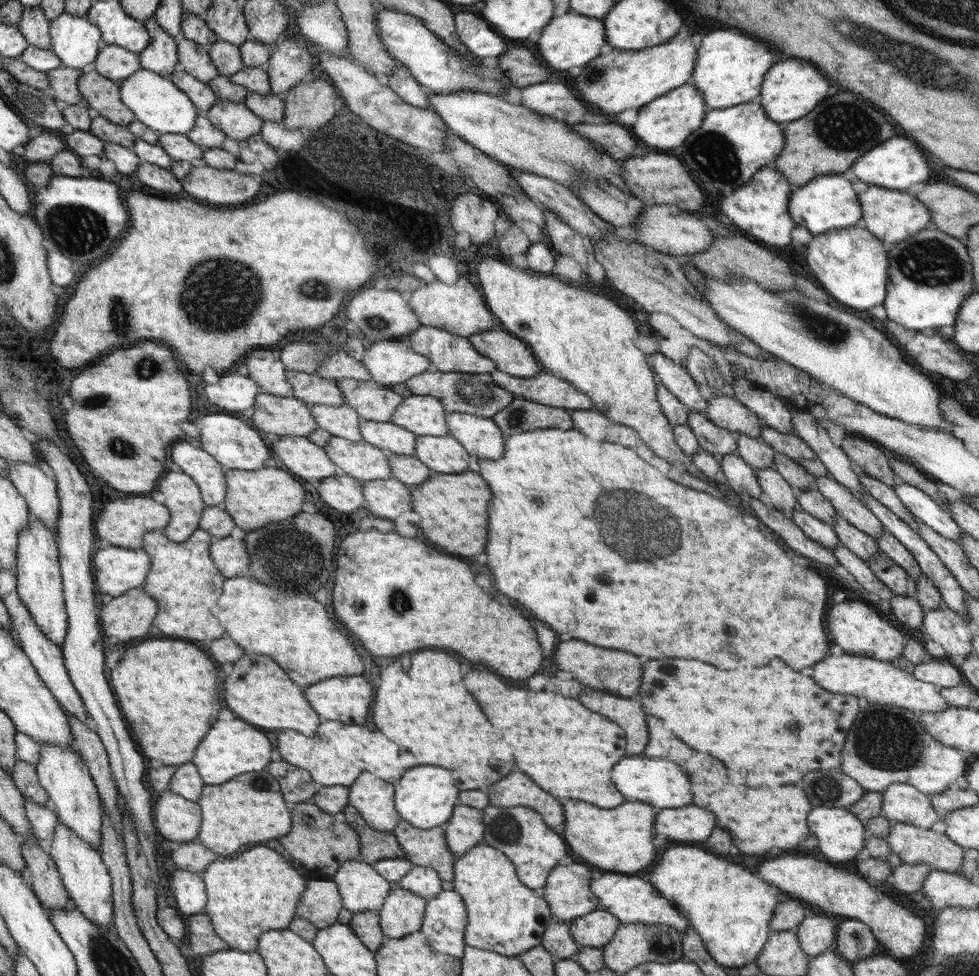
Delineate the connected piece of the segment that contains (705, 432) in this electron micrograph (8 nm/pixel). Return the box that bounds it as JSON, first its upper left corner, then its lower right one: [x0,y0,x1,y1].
[687,410,738,462]

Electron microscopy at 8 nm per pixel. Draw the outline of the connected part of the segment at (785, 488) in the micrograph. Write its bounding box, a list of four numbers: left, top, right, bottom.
[755,466,799,520]

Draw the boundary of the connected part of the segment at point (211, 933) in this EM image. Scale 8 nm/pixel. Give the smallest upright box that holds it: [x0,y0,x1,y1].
[185,912,230,956]

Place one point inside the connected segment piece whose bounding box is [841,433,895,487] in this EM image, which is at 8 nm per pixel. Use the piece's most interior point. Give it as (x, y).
(874, 461)

